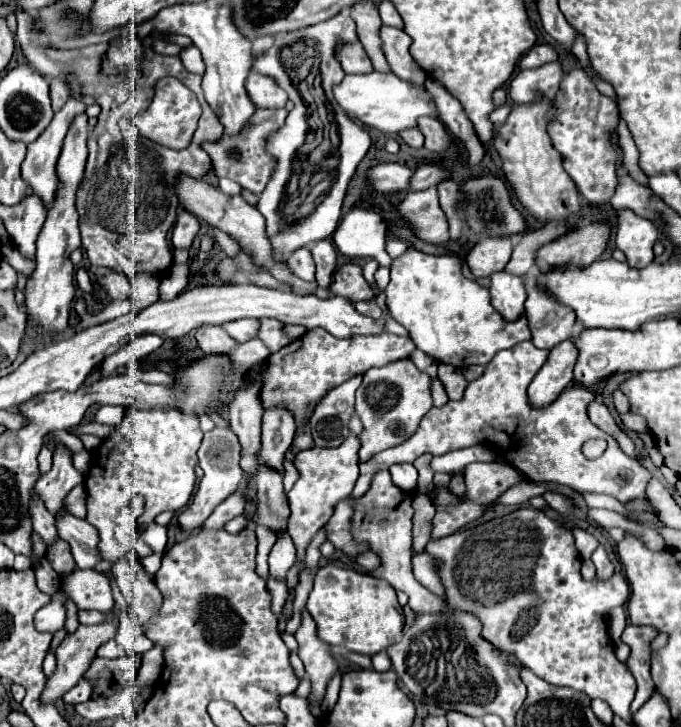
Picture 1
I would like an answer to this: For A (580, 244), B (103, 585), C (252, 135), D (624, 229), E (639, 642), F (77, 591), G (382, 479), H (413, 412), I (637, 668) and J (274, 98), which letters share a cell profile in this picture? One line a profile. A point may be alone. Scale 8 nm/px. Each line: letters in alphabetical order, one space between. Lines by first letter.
A
B F
C
D
E I
G
H
J

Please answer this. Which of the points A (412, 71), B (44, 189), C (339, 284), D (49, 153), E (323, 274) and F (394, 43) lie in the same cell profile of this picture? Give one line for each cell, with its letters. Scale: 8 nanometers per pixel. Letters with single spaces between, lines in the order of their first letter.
A F
B D
C
E

